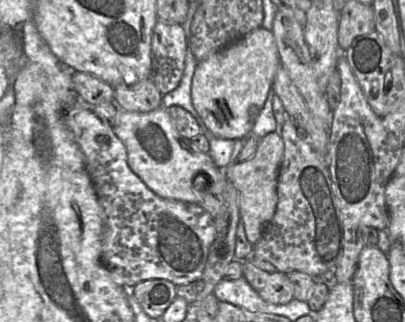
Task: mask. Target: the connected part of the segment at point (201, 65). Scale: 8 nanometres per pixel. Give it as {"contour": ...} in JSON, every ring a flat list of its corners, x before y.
{"contour":[[263,27,198,62,191,86,192,104,214,136,238,140,250,135,280,65,275,37]]}

